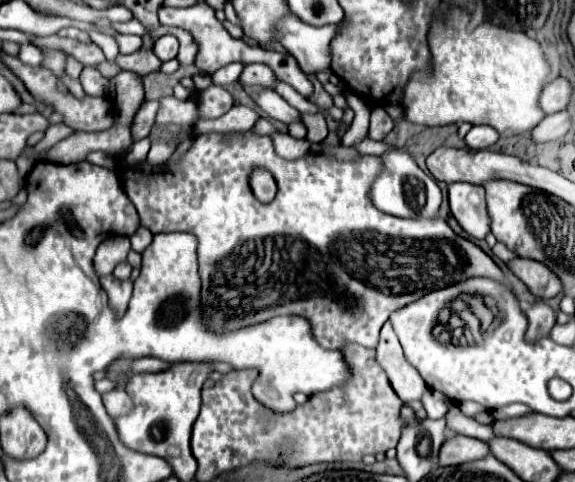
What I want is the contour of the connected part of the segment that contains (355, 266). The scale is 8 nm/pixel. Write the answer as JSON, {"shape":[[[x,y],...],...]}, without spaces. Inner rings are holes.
{"shape":[[[244,132],[244,134],[200,134],[196,136],[192,148],[180,158],[178,164],[166,162],[164,166],[152,168],[150,164],[138,164],[136,168],[124,168],[118,170],[122,178],[126,178],[124,182],[124,192],[128,194],[128,198],[134,202],[142,226],[150,228],[152,234],[158,232],[192,232],[198,236],[198,262],[200,262],[200,278],[202,278],[202,310],[204,316],[208,320],[208,324],[216,330],[216,332],[226,332],[226,330],[234,330],[234,328],[242,328],[248,324],[256,324],[256,322],[264,322],[270,320],[274,316],[282,316],[282,314],[298,314],[310,320],[312,324],[312,332],[316,336],[316,340],[328,348],[328,350],[342,350],[346,344],[360,344],[364,348],[376,348],[378,346],[378,338],[380,338],[380,328],[382,324],[388,320],[388,316],[410,304],[420,300],[424,294],[430,294],[432,290],[440,290],[444,286],[452,286],[456,282],[464,282],[468,278],[488,278],[488,280],[496,280],[500,284],[508,284],[506,276],[502,274],[502,270],[496,266],[496,262],[474,242],[460,238],[448,224],[444,218],[398,218],[398,216],[390,216],[384,214],[380,210],[376,210],[368,198],[370,192],[370,184],[372,180],[378,176],[380,172],[380,158],[378,156],[358,156],[354,160],[336,160],[332,156],[322,156],[322,154],[310,154],[298,160],[284,160],[274,152],[274,146],[270,142],[270,136],[256,136],[252,132]],[[248,166],[262,166],[266,170],[272,172],[272,176],[276,178],[278,184],[278,192],[276,198],[270,204],[262,204],[254,198],[250,184],[248,184]]]}

